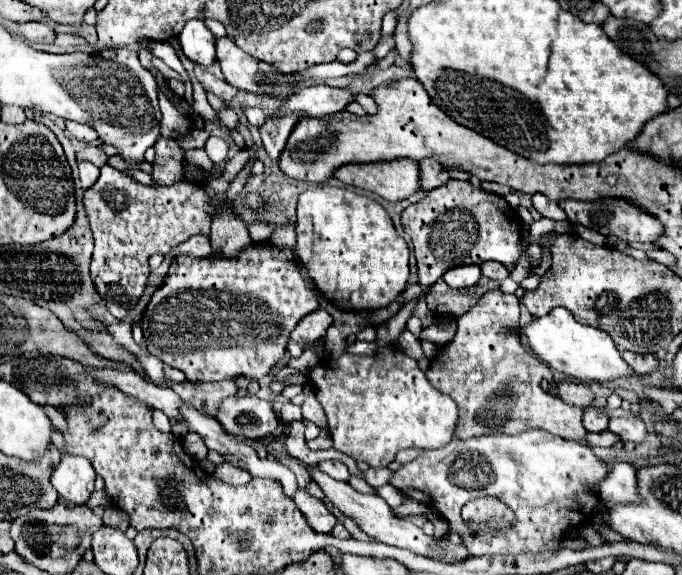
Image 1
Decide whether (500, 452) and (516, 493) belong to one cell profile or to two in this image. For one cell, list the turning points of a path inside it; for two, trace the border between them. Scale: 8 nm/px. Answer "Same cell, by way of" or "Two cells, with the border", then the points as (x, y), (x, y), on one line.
Same cell, by way of (511, 473)

